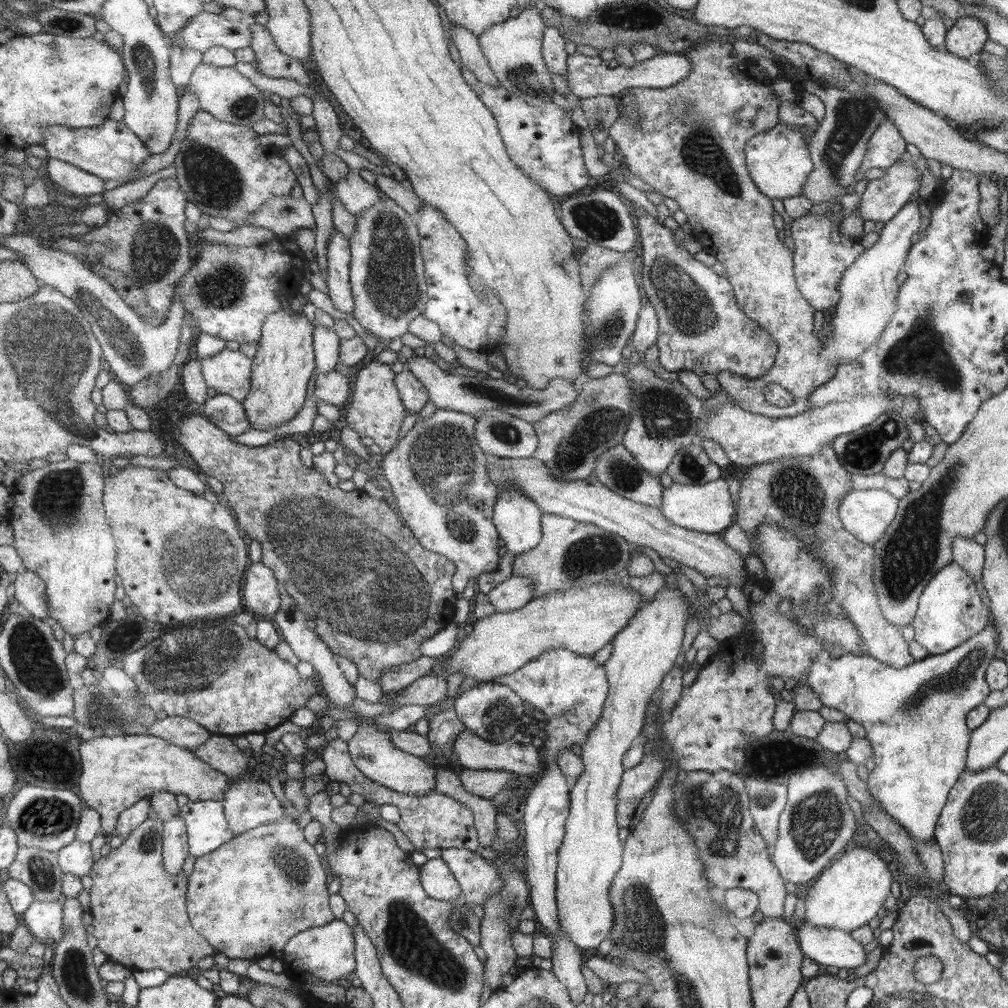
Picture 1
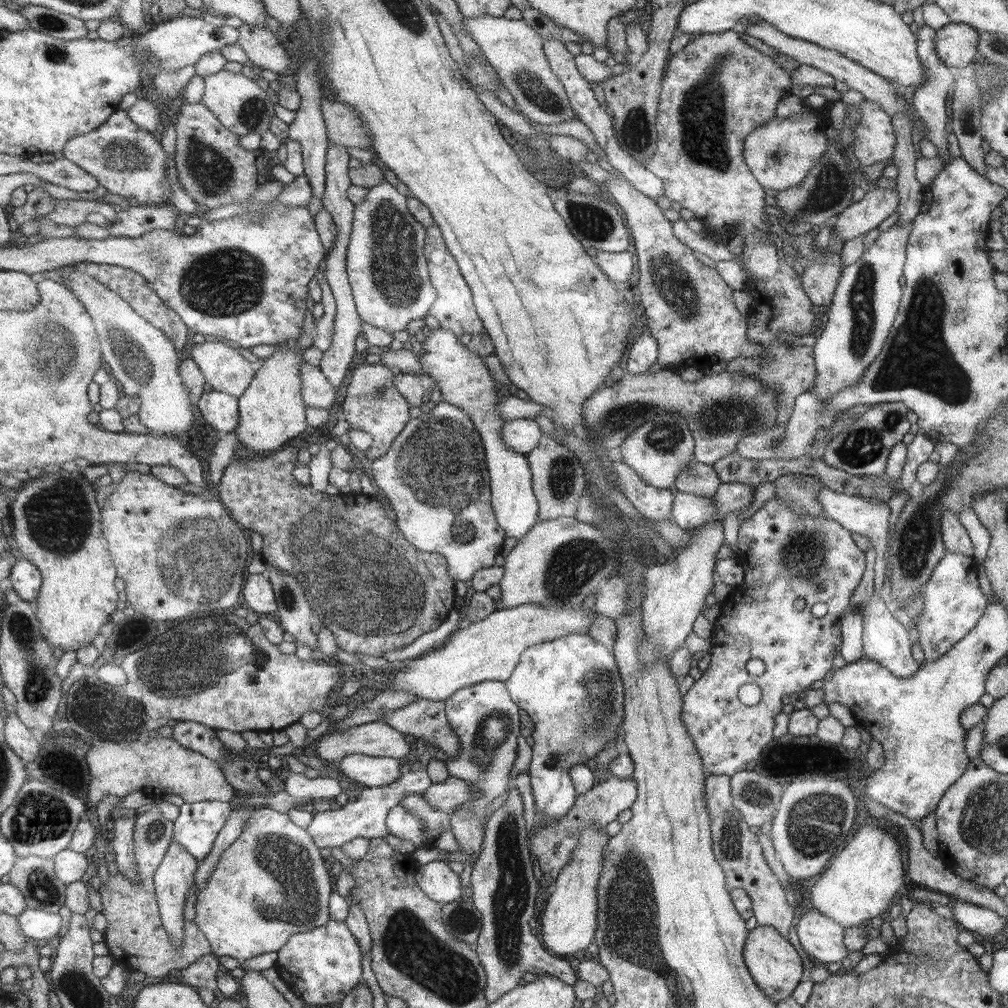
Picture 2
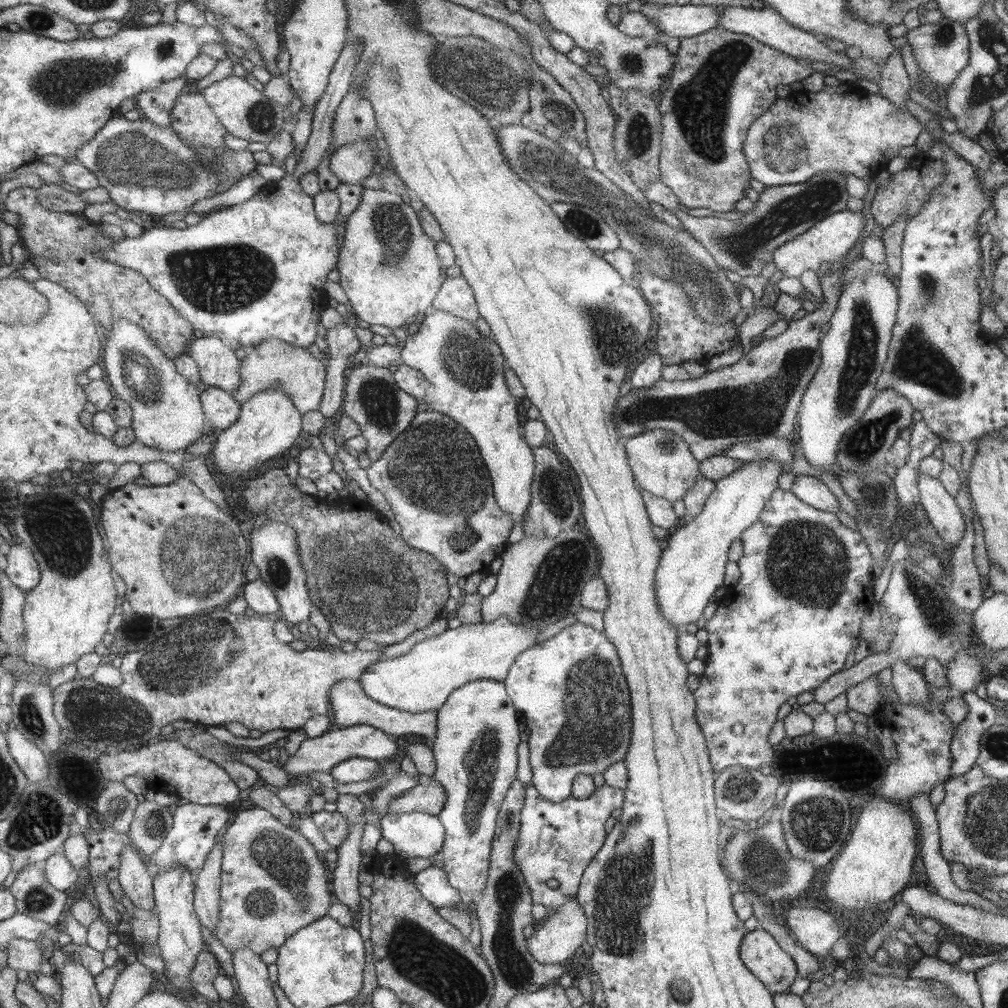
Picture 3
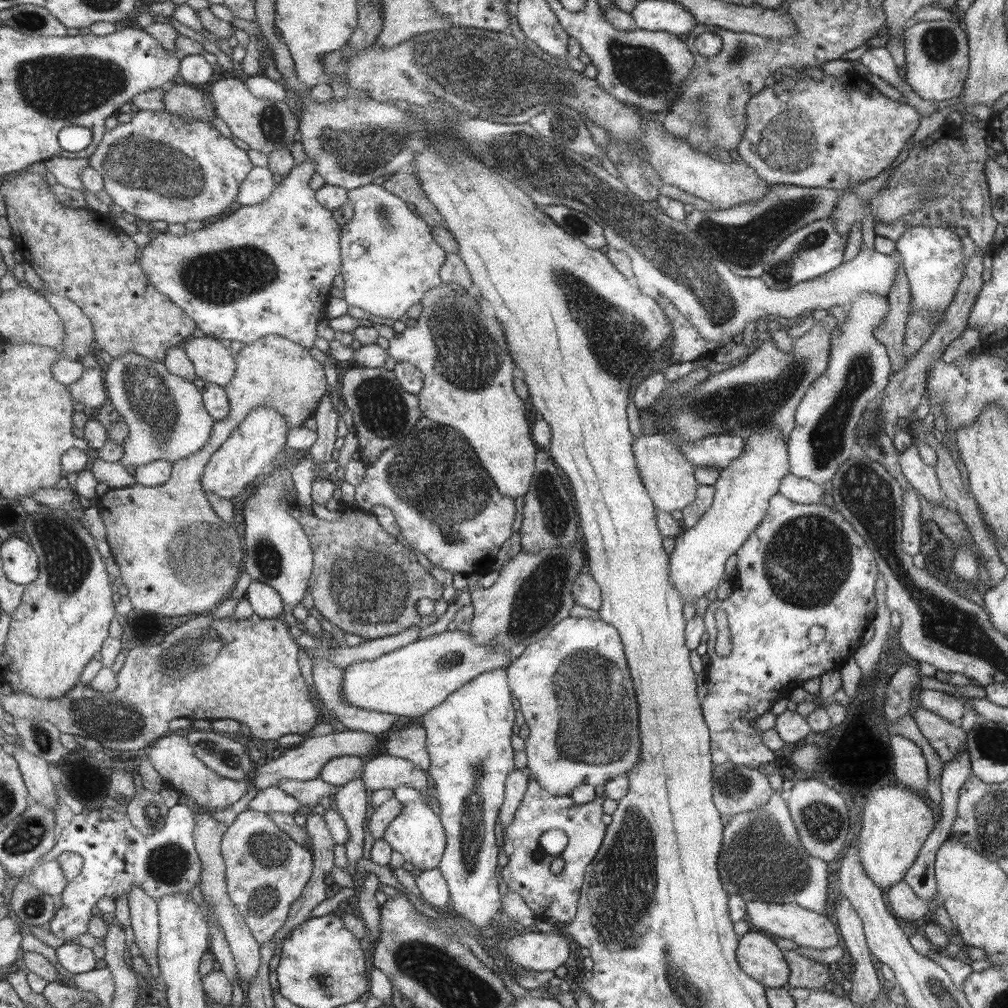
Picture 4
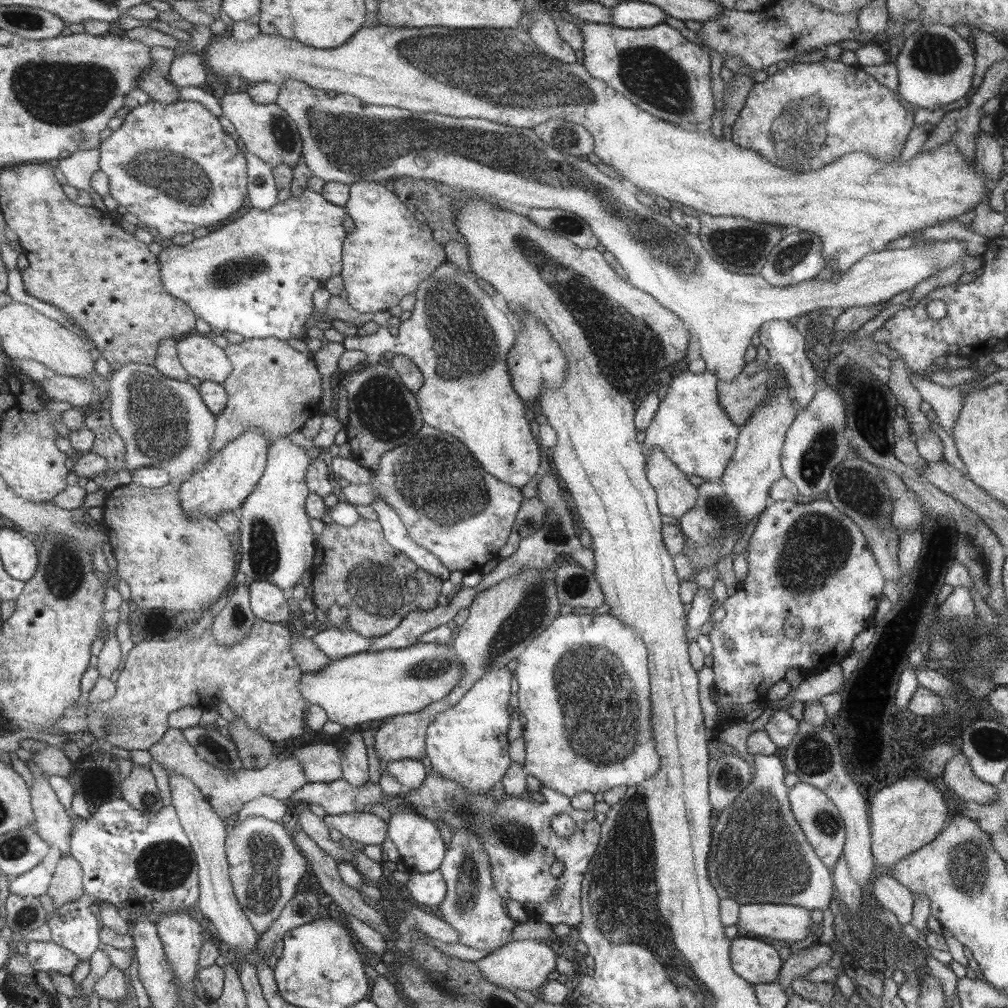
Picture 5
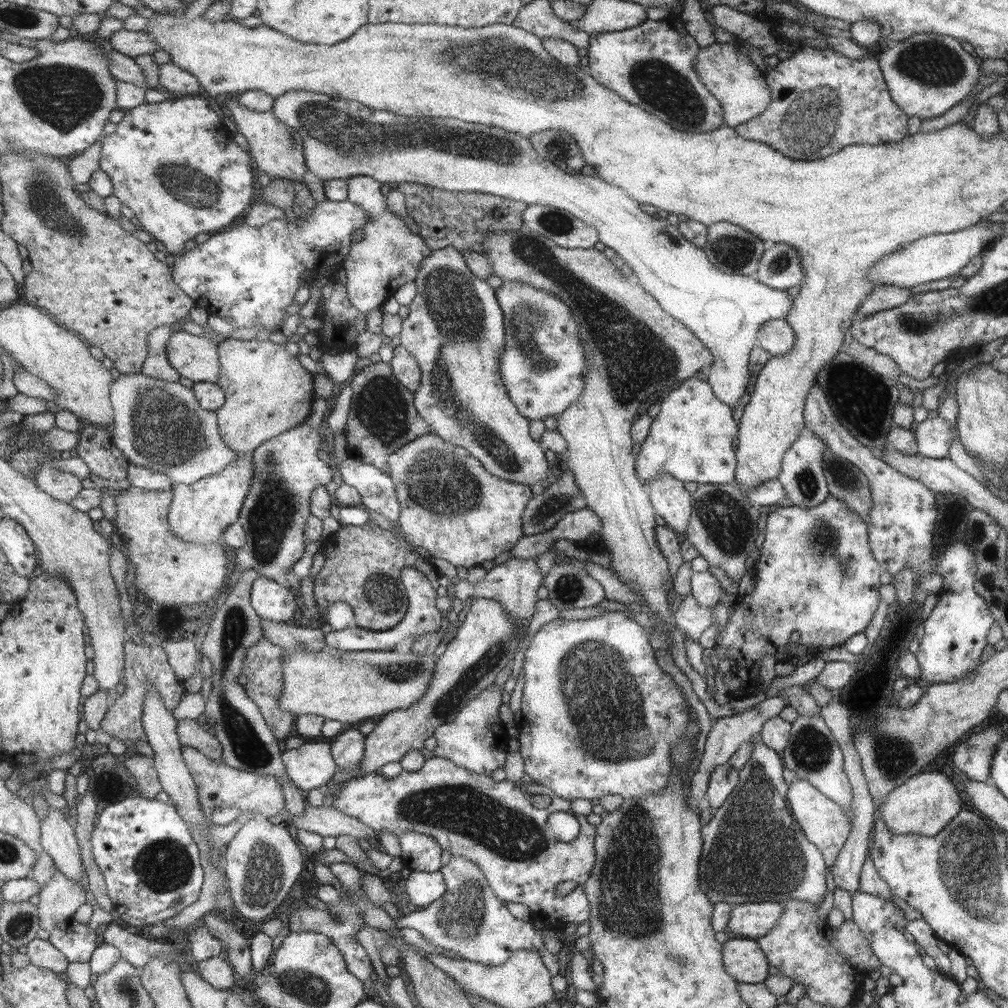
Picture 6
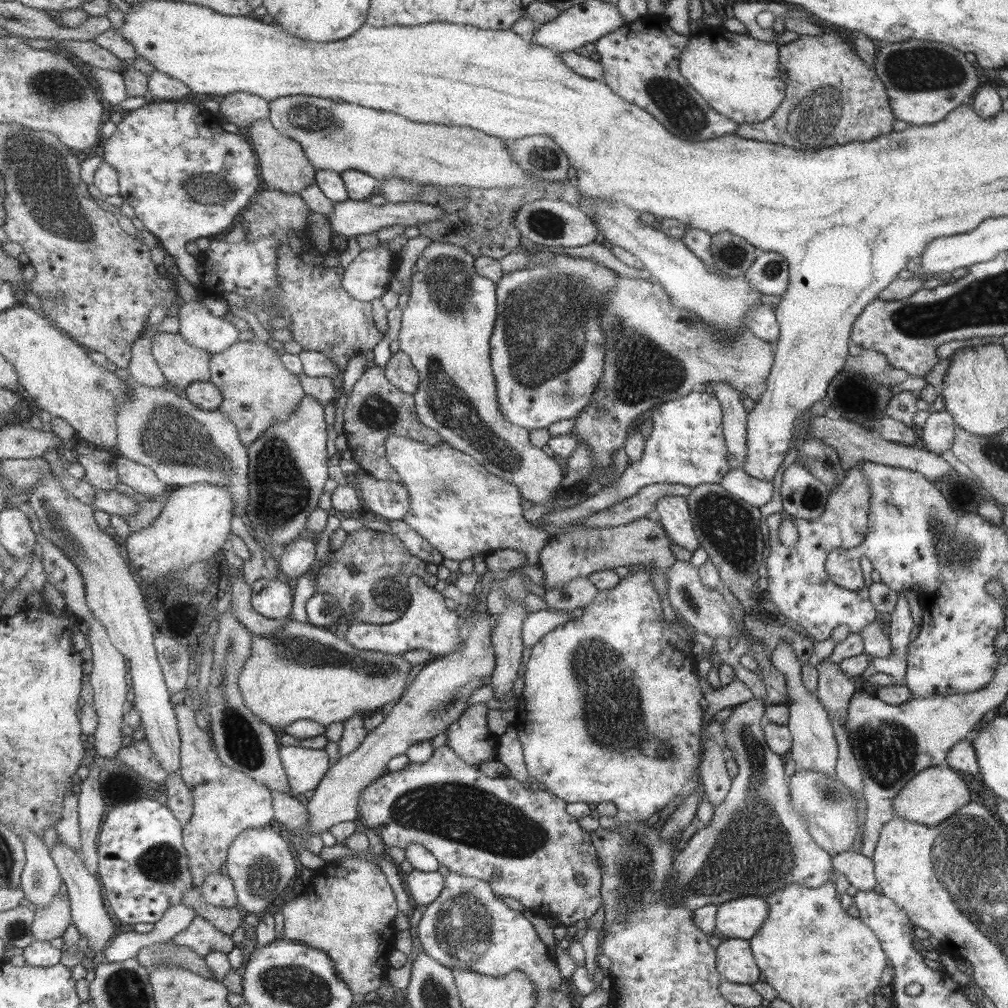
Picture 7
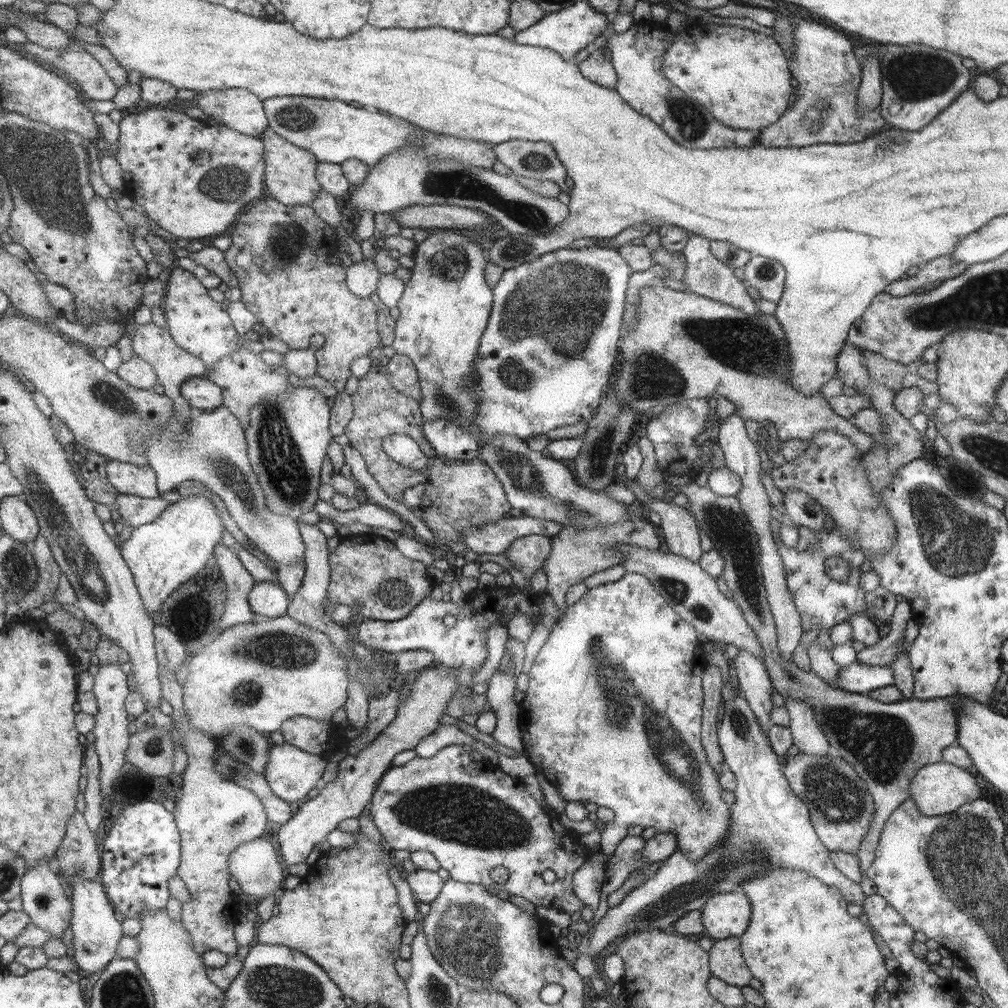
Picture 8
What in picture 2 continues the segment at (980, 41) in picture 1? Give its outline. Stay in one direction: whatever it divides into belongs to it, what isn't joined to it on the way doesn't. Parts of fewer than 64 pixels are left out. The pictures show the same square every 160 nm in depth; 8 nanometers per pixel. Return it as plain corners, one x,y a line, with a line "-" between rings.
944,24
932,41
935,54
947,68
963,68
977,58
978,33
968,24

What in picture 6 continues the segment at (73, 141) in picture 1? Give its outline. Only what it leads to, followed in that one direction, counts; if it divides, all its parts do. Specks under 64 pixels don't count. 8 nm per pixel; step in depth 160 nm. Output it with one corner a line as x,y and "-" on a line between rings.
197,95
143,103
126,110
116,131
102,138
100,169
113,181
113,195
132,209
140,222
139,227
159,240
175,259
185,253
185,244
195,236
215,234
219,228
237,222
259,193
253,156
235,140
234,134
219,122
217,116
219,114
207,100

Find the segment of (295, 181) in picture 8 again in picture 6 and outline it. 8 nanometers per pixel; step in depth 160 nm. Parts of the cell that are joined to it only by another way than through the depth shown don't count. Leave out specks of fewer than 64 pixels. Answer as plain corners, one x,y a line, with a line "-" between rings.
238,98
231,99
231,102
229,100
224,109
235,122
237,130
248,140
249,151
258,170
266,172
272,179
288,178
297,183
305,182
308,164
306,163
304,138
295,128
279,120
274,111
257,112
245,108

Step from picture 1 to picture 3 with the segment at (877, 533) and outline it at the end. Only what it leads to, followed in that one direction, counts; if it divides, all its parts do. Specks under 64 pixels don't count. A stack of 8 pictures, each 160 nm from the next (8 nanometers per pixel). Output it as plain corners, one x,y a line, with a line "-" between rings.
800,475
793,479
790,491
798,497
803,504
810,505
813,508
829,511
835,514
841,510
837,499
818,479
806,475

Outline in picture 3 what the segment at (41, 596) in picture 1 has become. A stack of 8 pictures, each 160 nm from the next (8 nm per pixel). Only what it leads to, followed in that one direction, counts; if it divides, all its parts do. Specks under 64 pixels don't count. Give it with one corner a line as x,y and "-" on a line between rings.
17,544
11,546
6,555
8,565
5,573
26,593
32,591
42,579
42,569
34,552
26,544

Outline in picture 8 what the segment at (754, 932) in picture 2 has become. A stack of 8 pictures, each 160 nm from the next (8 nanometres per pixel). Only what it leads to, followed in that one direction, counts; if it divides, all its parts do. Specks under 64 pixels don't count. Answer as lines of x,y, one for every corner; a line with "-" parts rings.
730,936
713,941
707,952
710,974
736,987
747,986
752,977
743,960
741,944
738,937

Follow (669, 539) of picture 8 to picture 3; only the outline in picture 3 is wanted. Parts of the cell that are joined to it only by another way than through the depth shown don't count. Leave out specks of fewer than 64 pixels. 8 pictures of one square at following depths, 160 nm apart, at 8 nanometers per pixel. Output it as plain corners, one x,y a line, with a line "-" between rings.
653,429
628,437
623,448
637,486
667,502
681,499
701,475
698,460
690,453
687,444
670,430

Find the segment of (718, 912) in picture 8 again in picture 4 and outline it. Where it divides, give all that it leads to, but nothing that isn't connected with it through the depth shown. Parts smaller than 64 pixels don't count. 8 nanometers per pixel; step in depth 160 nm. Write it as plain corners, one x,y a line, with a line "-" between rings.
749,901
745,905
745,920
750,928
755,931
767,932
776,938
785,938
795,942
797,948
823,950
834,948
839,944
837,929
825,917
809,909
801,908
798,904
769,904
764,902

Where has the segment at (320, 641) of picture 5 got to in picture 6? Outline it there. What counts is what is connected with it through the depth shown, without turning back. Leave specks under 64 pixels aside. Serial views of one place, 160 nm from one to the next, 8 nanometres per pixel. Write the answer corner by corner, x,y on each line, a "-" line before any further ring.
407,567
403,569
402,581
406,585
406,591
410,597
410,607
405,618
396,627
386,631
374,631
355,624
344,628
342,631
332,630
326,635
326,642
346,651
391,651
404,649
412,641
423,637
425,634
442,632
446,614
437,609
437,590
428,576
417,570
416,567

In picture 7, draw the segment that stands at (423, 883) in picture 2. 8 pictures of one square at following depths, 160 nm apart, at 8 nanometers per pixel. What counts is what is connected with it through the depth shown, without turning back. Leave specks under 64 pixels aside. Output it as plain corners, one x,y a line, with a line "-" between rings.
414,869
408,874
407,886
417,906
428,907
442,893
446,885
446,877
441,872
421,872

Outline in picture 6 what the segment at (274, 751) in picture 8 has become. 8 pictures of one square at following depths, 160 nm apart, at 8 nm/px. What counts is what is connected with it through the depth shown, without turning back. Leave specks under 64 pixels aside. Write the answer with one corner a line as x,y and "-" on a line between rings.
309,739
297,749
285,750
282,759
288,775
303,790
329,786
338,771
332,755
332,744

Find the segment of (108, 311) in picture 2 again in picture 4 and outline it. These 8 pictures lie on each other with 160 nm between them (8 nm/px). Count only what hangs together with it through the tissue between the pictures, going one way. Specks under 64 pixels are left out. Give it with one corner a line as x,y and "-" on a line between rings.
128,352
119,358
113,357
113,361
105,367
105,371
110,402
125,419
130,430
128,439
124,443
125,454
120,460
123,466
139,468
159,460
167,460
174,464
198,454
210,442
217,421
207,410
203,393
191,381
169,372
165,362
151,361
136,352

